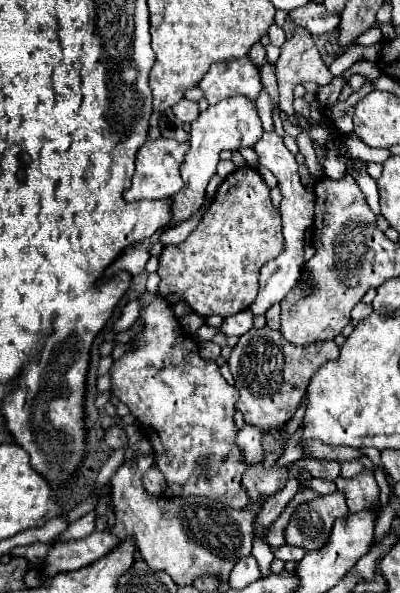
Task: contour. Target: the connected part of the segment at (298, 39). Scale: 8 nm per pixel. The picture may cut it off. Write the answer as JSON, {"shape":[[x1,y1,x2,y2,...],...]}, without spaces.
{"shape":[[298,27,292,39,288,39,280,49,280,59,276,61,276,79,280,91,280,109,286,115,294,115,294,87,298,83,314,81,318,85,328,85,332,81,332,73,324,65,312,35]]}

